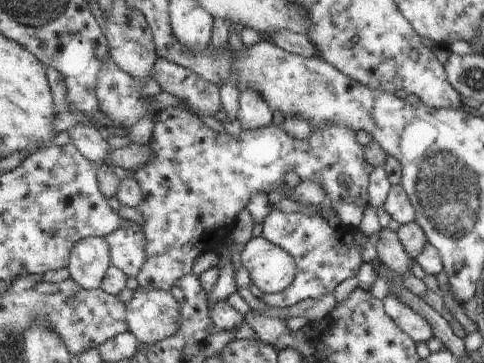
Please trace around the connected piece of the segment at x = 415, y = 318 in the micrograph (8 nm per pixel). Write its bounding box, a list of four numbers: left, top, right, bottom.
[382,296,433,343]

